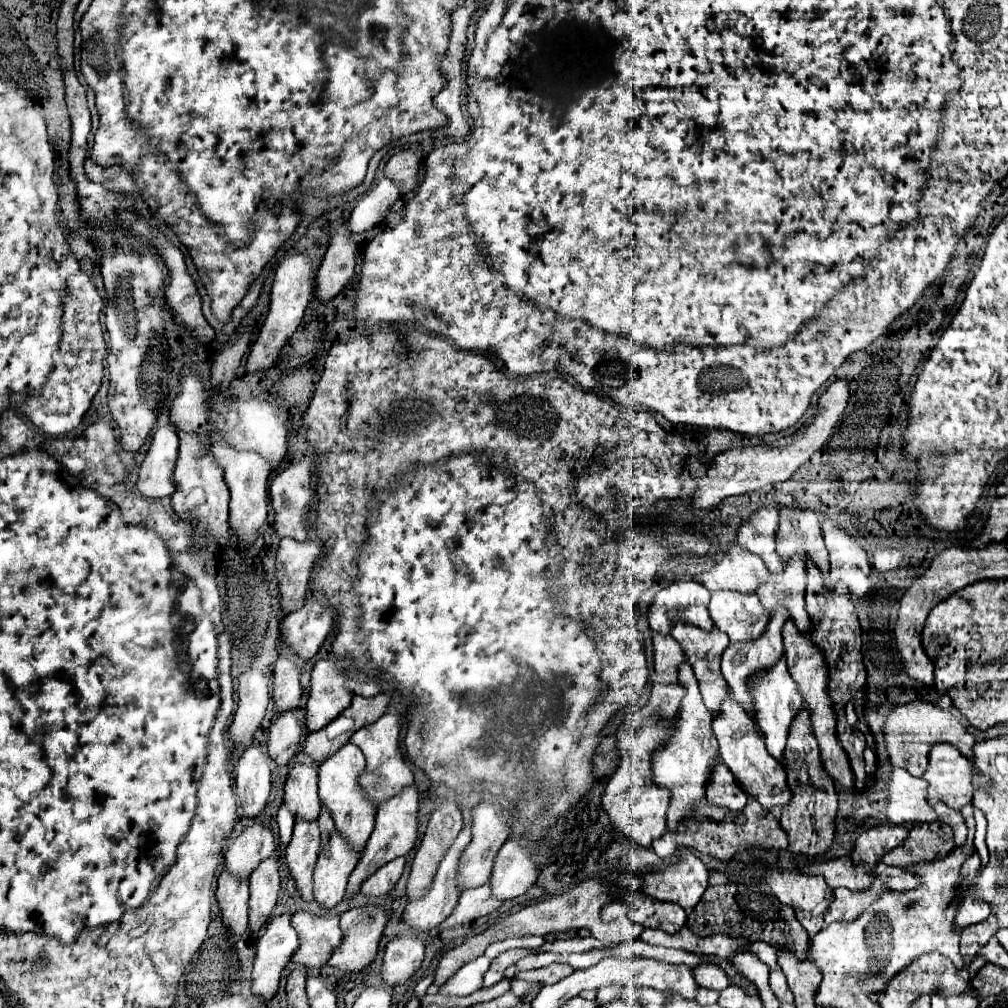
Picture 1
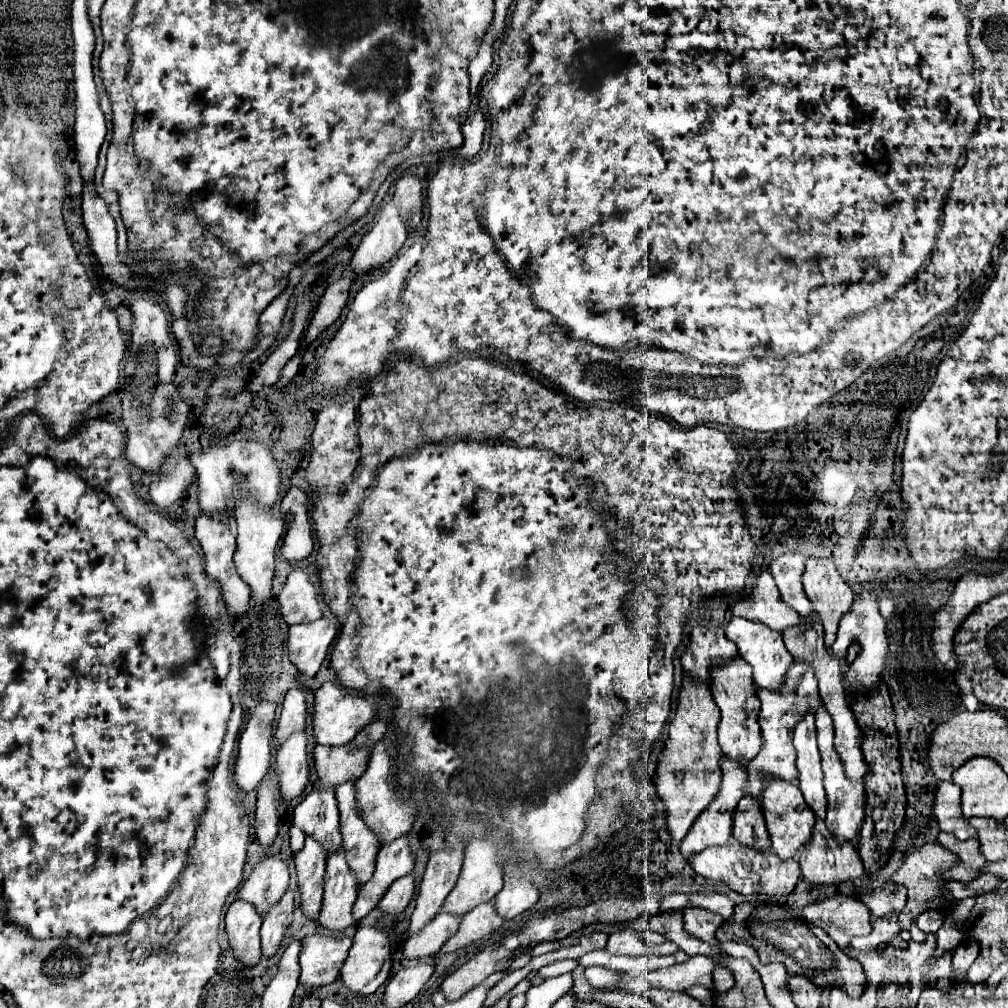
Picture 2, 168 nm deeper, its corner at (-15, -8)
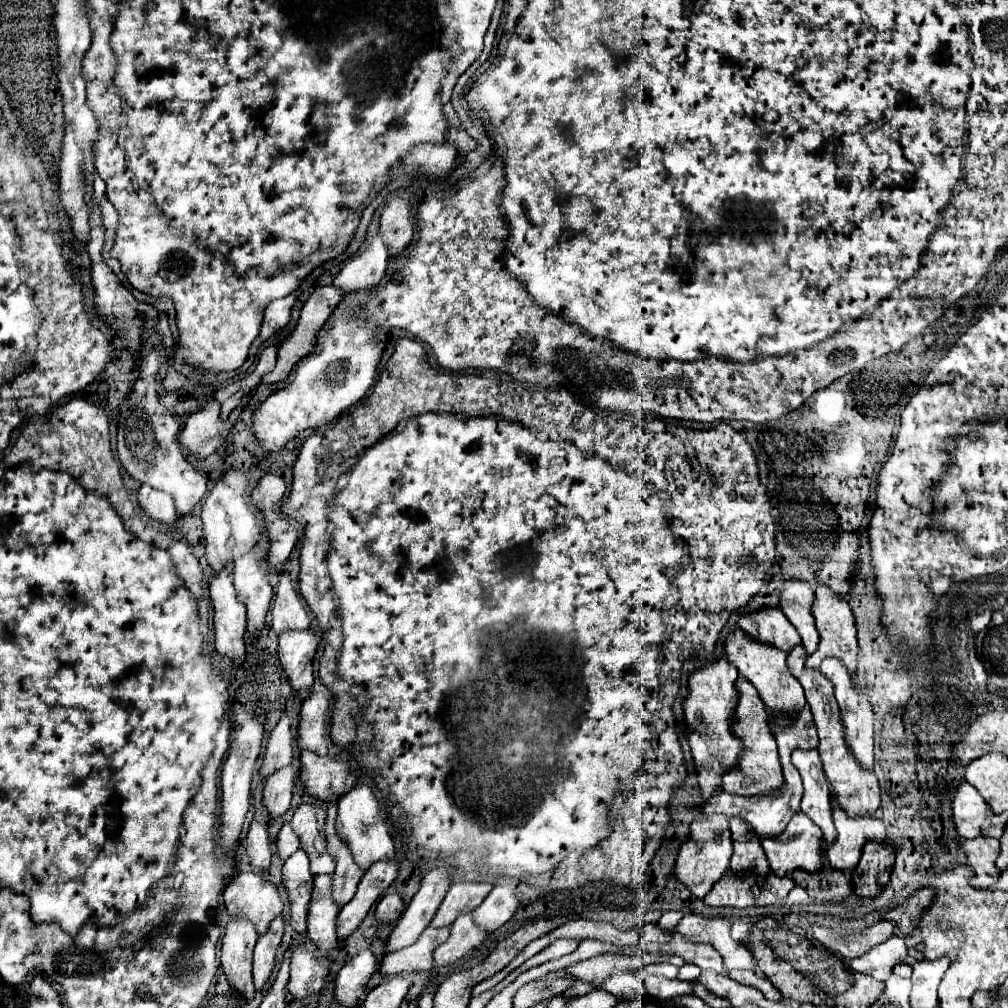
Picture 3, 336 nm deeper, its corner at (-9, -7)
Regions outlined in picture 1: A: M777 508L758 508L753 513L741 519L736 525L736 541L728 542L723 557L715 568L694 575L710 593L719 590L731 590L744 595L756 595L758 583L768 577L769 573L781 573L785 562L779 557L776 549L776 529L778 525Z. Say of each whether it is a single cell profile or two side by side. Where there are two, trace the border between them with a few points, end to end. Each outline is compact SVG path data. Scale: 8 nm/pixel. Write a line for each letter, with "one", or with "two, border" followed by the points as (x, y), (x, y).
A: two, border (735, 541), (753, 551), (761, 559), (769, 572)

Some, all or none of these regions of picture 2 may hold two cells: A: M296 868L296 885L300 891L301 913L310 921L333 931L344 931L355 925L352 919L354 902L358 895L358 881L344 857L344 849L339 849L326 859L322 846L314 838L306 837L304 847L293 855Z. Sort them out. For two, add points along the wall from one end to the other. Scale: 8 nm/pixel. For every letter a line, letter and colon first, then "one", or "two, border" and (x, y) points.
A: two, border (327, 859), (324, 865), (323, 894), (317, 921)

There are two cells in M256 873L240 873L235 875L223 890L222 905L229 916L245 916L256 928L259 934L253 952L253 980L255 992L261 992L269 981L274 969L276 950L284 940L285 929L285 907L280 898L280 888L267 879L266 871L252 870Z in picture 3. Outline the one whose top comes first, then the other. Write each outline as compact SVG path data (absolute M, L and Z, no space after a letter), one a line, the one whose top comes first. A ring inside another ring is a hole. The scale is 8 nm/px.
M252 870L256 873L240 873L235 875L223 890L222 905L229 916L245 916L256 928L259 935L266 933L272 920L284 914L286 909L280 898L280 888L267 879L266 871Z
M281 914L272 920L266 933L259 935L253 952L253 980L255 992L261 992L269 981L274 969L276 950L284 940L285 915Z

